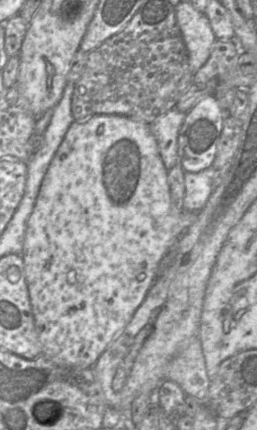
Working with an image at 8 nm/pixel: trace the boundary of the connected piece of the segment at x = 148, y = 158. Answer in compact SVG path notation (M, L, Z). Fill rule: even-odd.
M114 114L94 115L84 121L73 121L43 178L33 212L27 222L22 251L26 282L37 337L42 347L42 356L59 365L92 368L115 337L130 322L158 277L161 260L176 245L182 234L195 222L198 213L179 211L174 206L168 182L168 170L164 166L157 141L148 124Z

